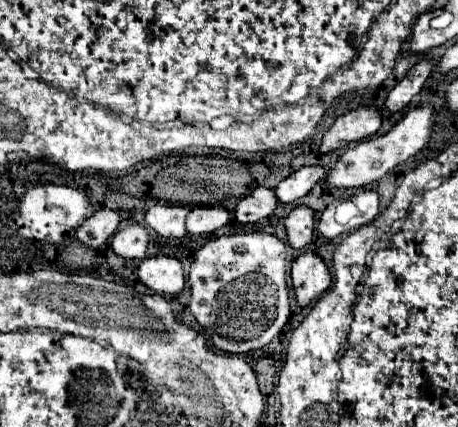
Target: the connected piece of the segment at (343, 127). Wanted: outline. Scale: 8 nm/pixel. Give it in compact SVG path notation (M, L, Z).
M357 107L353 111L347 111L339 115L329 131L323 135L321 151L327 153L335 147L351 143L351 141L361 141L365 137L371 137L379 131L381 127L381 109L377 107Z

